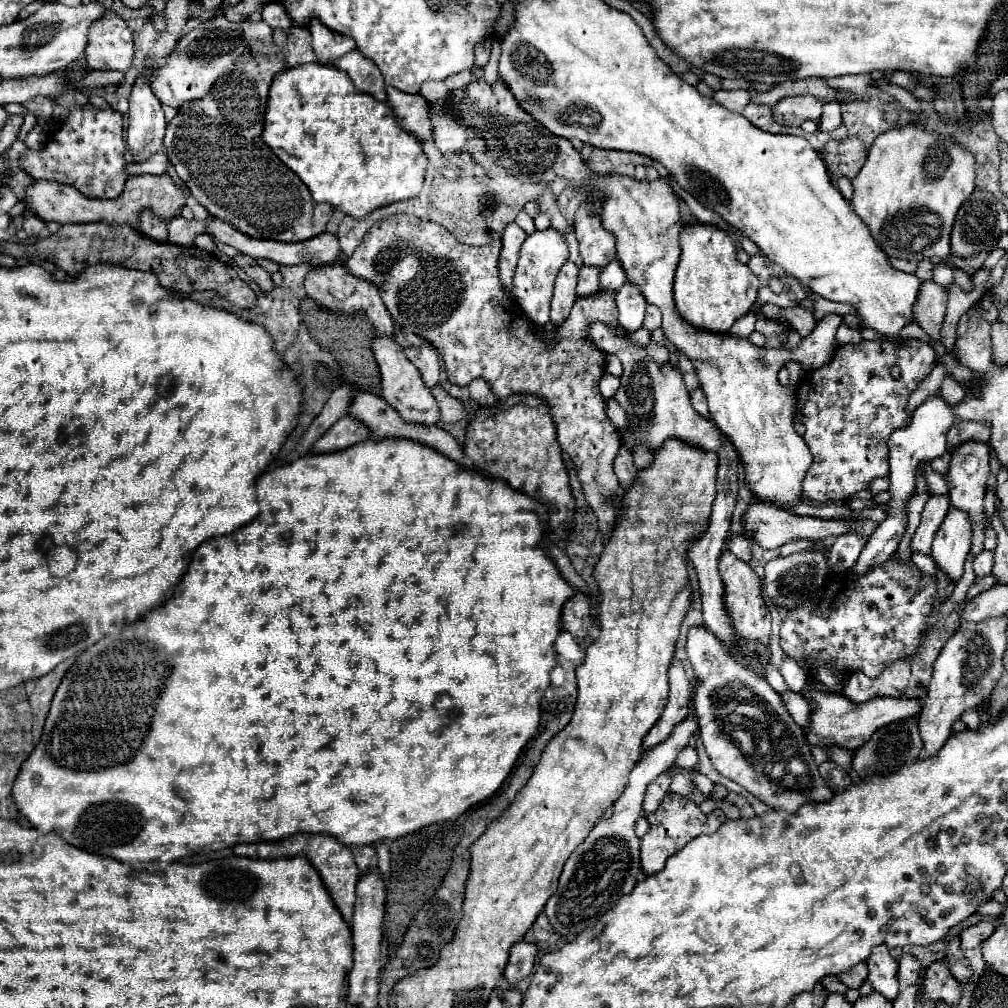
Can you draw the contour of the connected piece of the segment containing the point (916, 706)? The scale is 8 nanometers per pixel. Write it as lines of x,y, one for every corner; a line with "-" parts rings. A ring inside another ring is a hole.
804,687
802,695
808,701
814,701
814,705
810,705
812,723
810,723
810,729
806,731
808,741
812,745
824,743
824,747
834,743
850,751
856,751
858,747
862,747
862,743
866,743
876,729
902,721
902,719
916,717
920,713
920,699
916,697
876,697
866,703
850,703
850,699
840,693
824,693
824,691
816,691
810,687

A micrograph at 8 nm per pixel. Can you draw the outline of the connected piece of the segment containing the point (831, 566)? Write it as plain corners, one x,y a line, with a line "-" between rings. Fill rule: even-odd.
848,533
848,535
840,535
834,539
832,547
830,547
830,559
828,559
828,573
834,573
834,571
848,571
862,547
866,543
866,537
860,537
856,533

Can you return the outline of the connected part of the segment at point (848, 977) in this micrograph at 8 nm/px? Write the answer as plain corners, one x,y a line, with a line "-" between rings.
858,963
858,965
854,965
852,969
840,973
838,979
840,979
842,983
846,983
848,987
858,989
858,987
862,985
862,981
866,979
866,975
868,975
868,971
866,971
866,963

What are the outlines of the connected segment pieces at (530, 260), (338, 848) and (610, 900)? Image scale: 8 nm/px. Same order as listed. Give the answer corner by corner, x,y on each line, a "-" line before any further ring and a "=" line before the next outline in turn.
552,227
528,235
522,245
518,267
514,273
514,293
522,311
528,315
528,319
538,321
538,327
550,321
550,299
552,299
554,279
566,259
568,259
568,245
564,237
=
296,833
290,835
286,839
280,841
272,841
272,843
252,843
252,845
236,845
234,847
236,855
242,857
260,857
260,859
272,859
272,857
304,857
312,863
312,867
316,867
316,871
320,873
324,887
328,889
334,905
338,907
342,919
350,925
352,923
352,913
354,913
354,899
356,899
356,883
360,877
360,871
354,863
352,851
350,847
340,845
334,837
330,835
312,835
312,833
=
688,715
682,723
678,723
672,735
656,745
650,753
642,755
636,767
630,773
628,785
622,795
616,799
612,807
612,817
606,821
598,821
584,843
568,857
564,871
560,875
558,891
548,899
544,913
552,923
558,935
580,935
584,929
594,927
596,921
610,911
620,897
630,893
636,885
636,877
640,873
640,839
634,833
634,823
642,813
642,801
646,787
664,771
674,765
676,755
688,745
690,737
698,731
698,723
694,715

